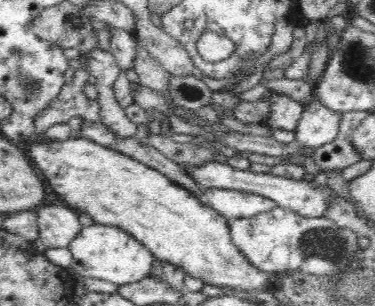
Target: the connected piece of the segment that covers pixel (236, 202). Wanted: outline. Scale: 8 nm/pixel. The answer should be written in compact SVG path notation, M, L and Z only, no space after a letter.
M207 189L205 190L205 199L209 206L227 220L261 215L261 213L277 206L277 202L266 197L229 189Z

